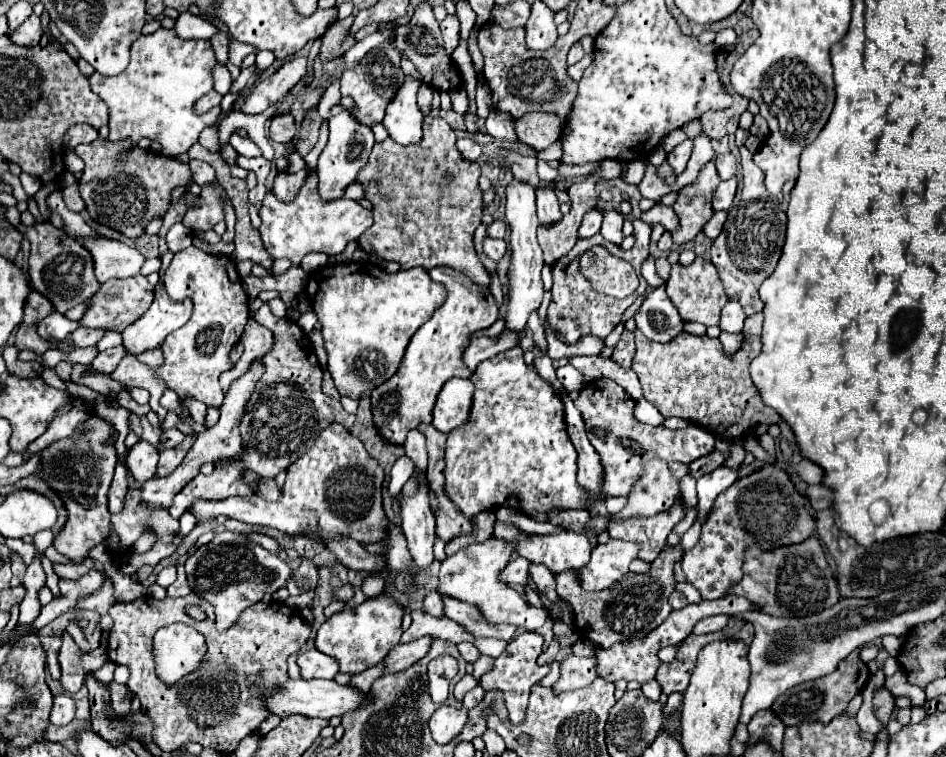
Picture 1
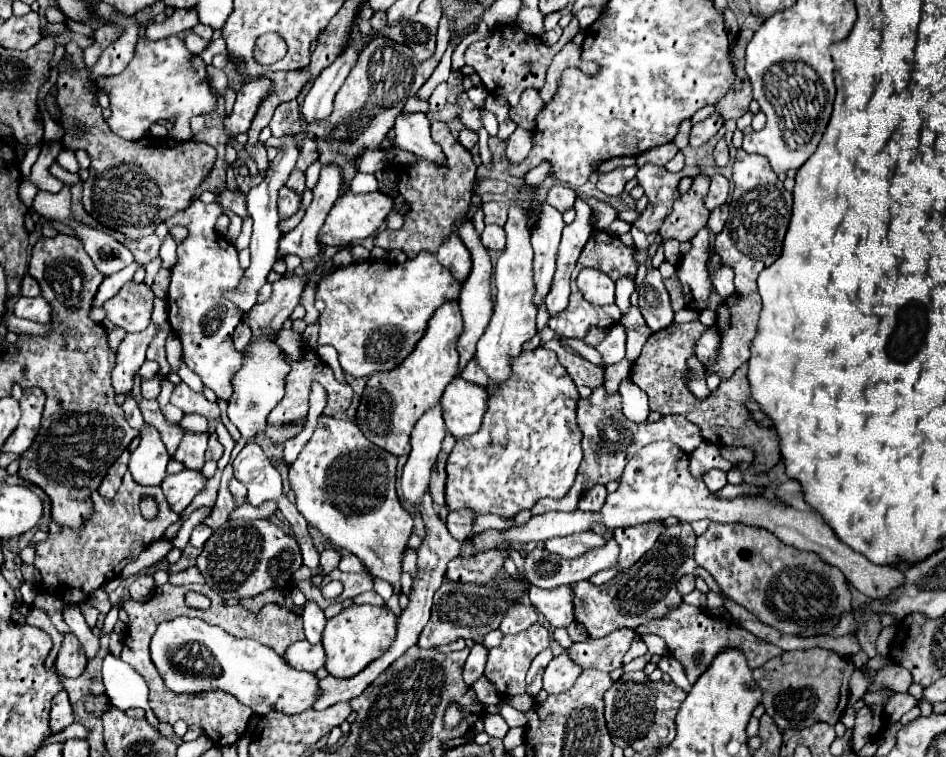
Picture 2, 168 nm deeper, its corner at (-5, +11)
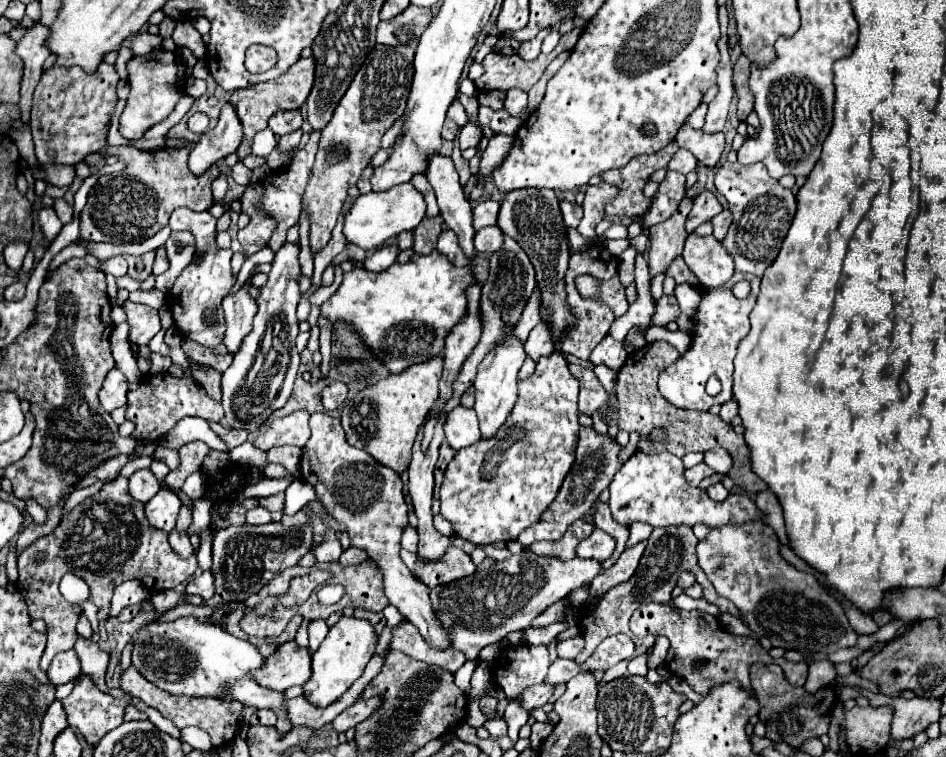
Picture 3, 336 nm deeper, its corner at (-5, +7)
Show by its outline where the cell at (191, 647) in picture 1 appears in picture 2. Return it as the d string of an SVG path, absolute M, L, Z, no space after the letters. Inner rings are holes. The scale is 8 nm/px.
M174 618L168 622L162 622L152 636L150 642L150 658L154 666L158 668L164 684L176 692L176 694L200 694L200 692L212 692L222 690L238 698L242 704L250 706L258 716L264 716L268 712L282 712L282 714L300 714L312 706L312 702L318 698L318 678L310 672L296 672L288 666L284 666L284 658L278 656L272 648L250 640L250 638L234 638L232 634L224 632L222 628L216 628L212 624L204 624L198 618Z

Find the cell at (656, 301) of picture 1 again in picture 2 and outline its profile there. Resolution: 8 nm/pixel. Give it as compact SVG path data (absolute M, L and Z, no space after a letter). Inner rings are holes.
M652 268L646 272L646 278L638 288L638 296L638 308L652 332L664 330L672 324L674 312L670 308L670 298L658 270Z

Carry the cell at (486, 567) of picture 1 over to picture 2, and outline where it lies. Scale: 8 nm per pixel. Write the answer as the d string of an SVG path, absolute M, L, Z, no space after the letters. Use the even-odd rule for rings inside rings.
M652 442L638 450L626 464L620 486L616 492L608 494L606 504L600 514L588 514L582 510L576 510L572 514L568 512L548 512L542 516L532 516L524 526L518 528L508 528L504 532L500 530L488 530L478 536L474 536L472 544L478 550L488 550L496 548L498 544L508 544L508 542L532 542L534 538L556 538L556 536L568 536L574 532L584 532L590 530L592 524L604 524L608 530L620 528L620 526L636 526L644 522L654 522L654 520L666 520L666 518L676 518L678 522L696 522L696 520L712 520L720 524L734 524L742 522L748 526L764 528L776 538L780 538L784 544L790 544L798 550L806 552L816 552L824 562L836 566L846 580L866 594L870 600L886 600L896 588L904 586L906 578L904 572L892 566L876 566L868 562L862 554L854 552L852 548L844 546L840 542L832 528L820 520L816 512L800 512L776 502L770 502L768 498L752 498L752 496L736 496L736 498L718 498L714 492L710 492L704 484L702 478L692 478L688 470L688 454L684 454L676 444L672 442Z

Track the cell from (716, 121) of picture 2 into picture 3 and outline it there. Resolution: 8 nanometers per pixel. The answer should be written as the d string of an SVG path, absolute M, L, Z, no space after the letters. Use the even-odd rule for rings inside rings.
M720 8L720 28L722 28L722 38L718 42L718 50L720 50L720 64L716 68L718 72L718 94L716 98L708 104L708 114L706 114L706 122L704 122L704 132L722 132L726 116L728 116L728 108L730 108L730 100L734 96L734 88L732 88L732 60L730 60L730 48L728 48L728 10Z

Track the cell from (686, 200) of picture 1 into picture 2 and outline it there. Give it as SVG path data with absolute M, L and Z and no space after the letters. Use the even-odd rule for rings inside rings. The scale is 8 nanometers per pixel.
M694 176L692 188L682 194L672 208L672 214L662 222L658 234L662 240L674 238L678 242L690 242L700 228L708 222L708 210L704 210L704 198L708 194L708 182L706 176Z

